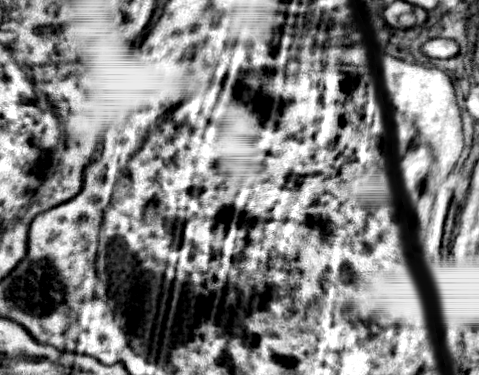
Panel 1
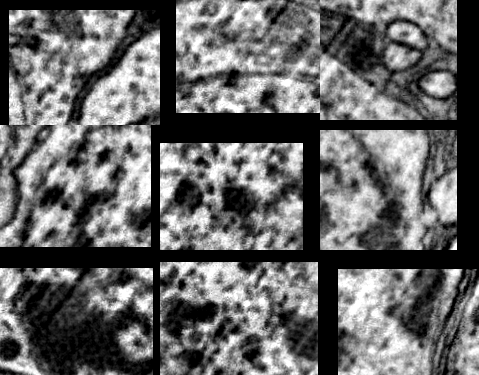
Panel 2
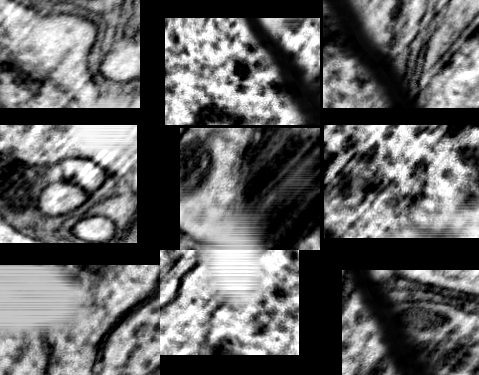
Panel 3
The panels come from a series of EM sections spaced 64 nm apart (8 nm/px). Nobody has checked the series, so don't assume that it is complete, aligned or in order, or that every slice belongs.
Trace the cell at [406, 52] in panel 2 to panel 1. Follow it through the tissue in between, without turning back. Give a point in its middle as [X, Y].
[401, 14]

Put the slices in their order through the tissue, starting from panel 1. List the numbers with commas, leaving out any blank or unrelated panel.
1, 3, 2

